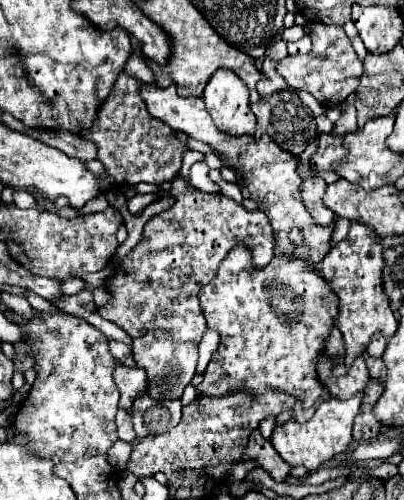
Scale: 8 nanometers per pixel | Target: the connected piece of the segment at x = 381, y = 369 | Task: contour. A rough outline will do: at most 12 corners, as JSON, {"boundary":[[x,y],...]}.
{"boundary":[[367,358],[371,378],[387,374],[381,358]]}

